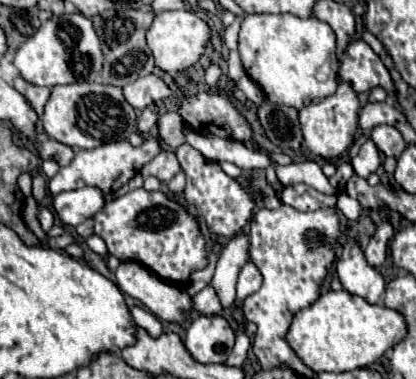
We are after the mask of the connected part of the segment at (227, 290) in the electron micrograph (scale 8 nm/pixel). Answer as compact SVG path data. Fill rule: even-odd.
M241 232L241 234L235 234L223 246L223 252L219 256L217 270L211 282L211 286L217 290L217 296L221 298L221 304L225 308L231 308L235 302L235 282L247 260L249 260L249 236Z

